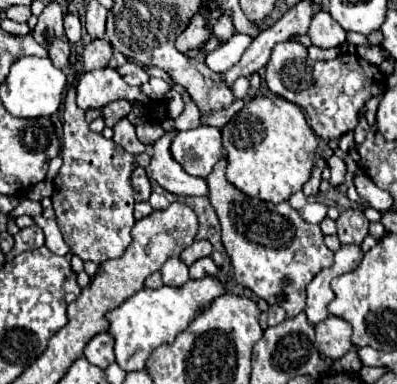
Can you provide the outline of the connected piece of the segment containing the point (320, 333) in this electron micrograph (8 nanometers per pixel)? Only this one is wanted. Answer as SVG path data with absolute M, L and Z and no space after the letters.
M329 316L315 326L315 347L320 354L333 360L345 356L351 350L351 324L343 318Z

